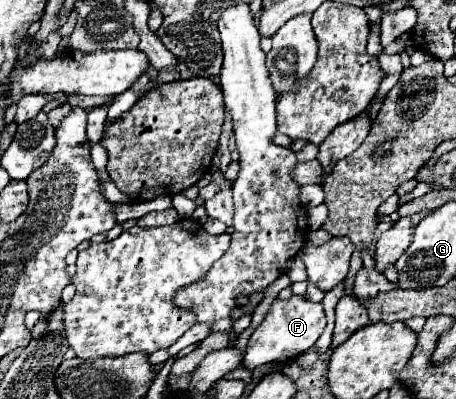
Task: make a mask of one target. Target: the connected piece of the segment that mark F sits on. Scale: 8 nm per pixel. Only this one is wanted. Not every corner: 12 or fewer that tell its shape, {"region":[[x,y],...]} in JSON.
{"region":[[276,298],[242,366],[294,360],[324,332],[322,304]]}

